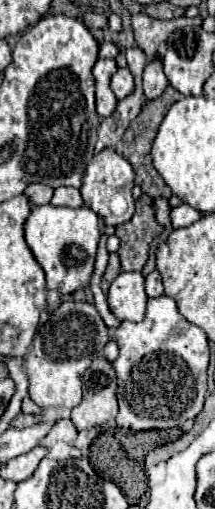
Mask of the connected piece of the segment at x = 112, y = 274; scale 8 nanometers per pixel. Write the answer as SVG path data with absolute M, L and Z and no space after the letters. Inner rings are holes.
M110 253L108 269L106 269L104 277L102 277L102 291L104 291L104 293L108 291L110 283L112 283L112 281L118 277L118 273L120 273L120 259L118 259L118 255L116 255L116 253Z

